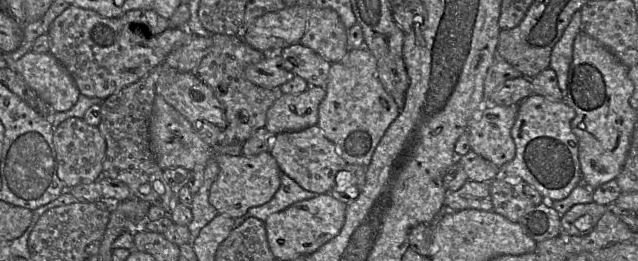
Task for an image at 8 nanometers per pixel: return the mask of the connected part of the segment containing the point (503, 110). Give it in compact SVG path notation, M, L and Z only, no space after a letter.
M486 101L468 127L471 151L500 168L510 162L516 153L511 129L516 121L517 112L517 106L500 106Z

